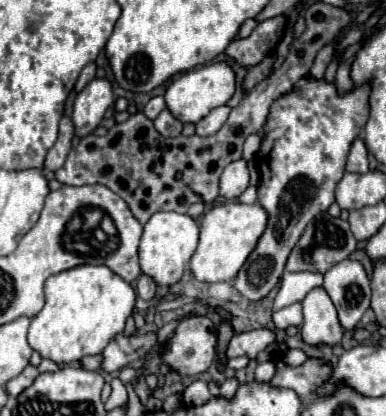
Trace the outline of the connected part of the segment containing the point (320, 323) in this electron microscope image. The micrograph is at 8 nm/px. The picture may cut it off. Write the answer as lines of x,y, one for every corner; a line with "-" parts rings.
322,287
312,289
304,305
304,325
302,325
302,337
310,345
338,345
342,339
342,327
338,323
336,307
328,293

